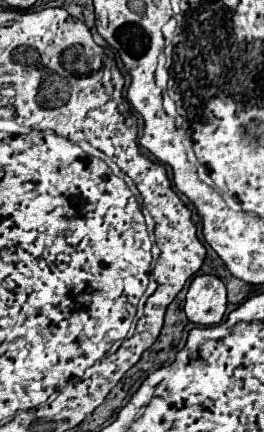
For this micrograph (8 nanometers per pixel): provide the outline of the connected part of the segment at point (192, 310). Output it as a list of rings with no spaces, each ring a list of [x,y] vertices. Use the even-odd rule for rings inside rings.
[[[198,275],[190,283],[186,295],[186,315],[202,327],[218,325],[226,313],[226,285],[214,275]]]

